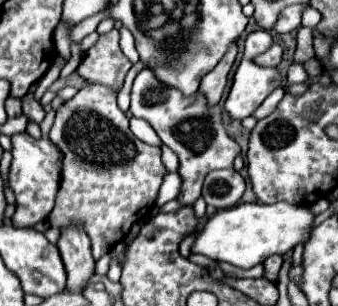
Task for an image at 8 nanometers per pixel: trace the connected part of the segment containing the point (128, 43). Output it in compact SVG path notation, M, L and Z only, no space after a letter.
M120 28L120 40L122 40L122 52L128 56L128 60L132 64L136 64L138 62L138 52L134 48L134 38L126 28Z

